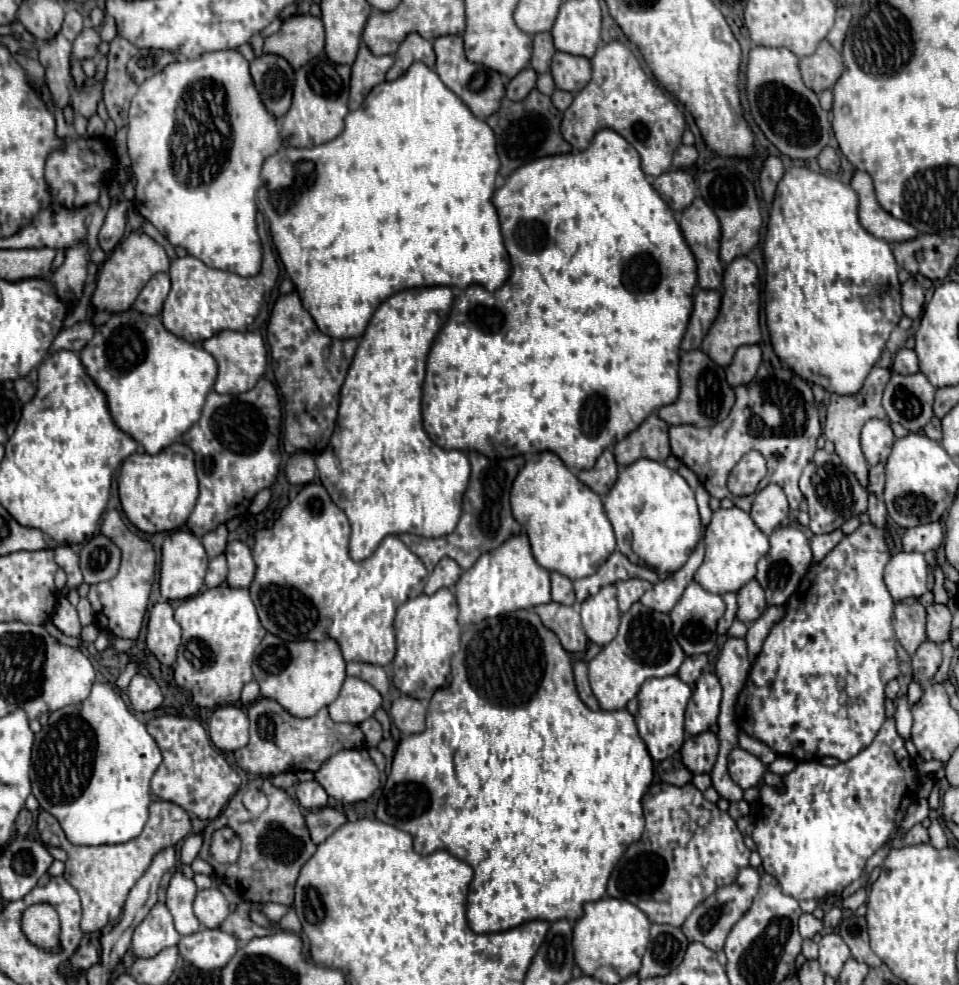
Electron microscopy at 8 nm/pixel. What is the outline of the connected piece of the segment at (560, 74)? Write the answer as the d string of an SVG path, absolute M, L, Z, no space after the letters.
M556 52L552 58L552 78L556 88L566 92L580 92L590 80L590 60L582 56L572 56L566 52Z

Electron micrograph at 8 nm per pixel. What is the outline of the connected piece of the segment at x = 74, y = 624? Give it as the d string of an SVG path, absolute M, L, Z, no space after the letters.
M60 598L50 622L66 636L80 636L82 626L80 626L80 620L78 620L78 612L66 598Z

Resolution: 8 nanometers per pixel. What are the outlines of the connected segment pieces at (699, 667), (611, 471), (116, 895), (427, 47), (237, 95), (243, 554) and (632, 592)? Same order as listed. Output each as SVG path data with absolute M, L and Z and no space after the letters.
M688 656L688 658L684 658L684 662L682 662L680 670L676 672L676 676L678 676L682 682L686 682L688 686L692 686L692 684L698 680L700 672L704 670L706 662L708 662L706 656Z
M604 450L602 456L598 458L596 466L592 470L588 470L588 472L582 472L582 476L588 478L588 484L590 484L590 488L596 494L604 496L612 488L612 484L616 480L616 470L618 470L618 466L614 462L612 452L610 450Z
M152 802L150 804L150 818L142 830L142 834L130 842L124 844L112 844L112 846L76 846L70 844L68 838L64 836L58 820L48 814L48 812L40 812L38 816L38 832L40 832L40 840L46 846L56 846L66 850L68 860L66 860L66 872L64 878L78 890L80 900L82 900L82 932L90 934L90 932L98 932L102 930L110 920L116 920L122 912L124 900L130 892L130 888L136 884L136 880L146 872L146 868L150 866L152 858L156 852L160 852L166 846L174 846L178 844L182 838L186 838L190 834L190 818L188 812L178 808L172 802Z
M418 34L406 36L406 40L400 44L400 48L396 52L394 66L388 70L386 80L396 80L398 76L402 76L402 72L406 72L406 68L412 62L424 62L428 68L434 68L434 62L436 62L432 42L424 40Z
M224 50L224 52L208 52L196 60L180 60L180 62L168 64L162 72L154 74L150 80L146 80L138 88L138 92L130 104L128 120L130 120L128 154L132 160L132 172L136 178L138 212L148 222L152 222L156 226L156 230L166 240L170 240L170 244L184 248L190 256L200 258L210 268L228 270L238 276L256 276L260 272L260 262L262 262L262 246L260 246L260 238L256 234L256 192L262 186L260 170L262 170L264 160L280 148L280 132L278 132L278 122L274 120L274 116L270 116L266 112L266 108L262 108L262 102L258 100L258 92L254 92L254 82L250 80L248 62L244 60L244 56L240 56L236 50Z
M230 542L226 548L228 558L228 584L232 588L248 588L254 578L254 560L252 552L244 542Z
M628 578L628 580L618 580L616 584L618 590L618 606L620 612L626 612L634 602L640 600L640 596L648 590L648 582L640 580L640 578Z

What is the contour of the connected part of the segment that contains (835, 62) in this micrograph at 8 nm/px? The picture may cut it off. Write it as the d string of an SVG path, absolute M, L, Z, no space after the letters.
M822 40L812 56L800 60L802 80L816 94L832 88L842 70L844 70L842 56L838 50L834 50L834 46L828 40Z

